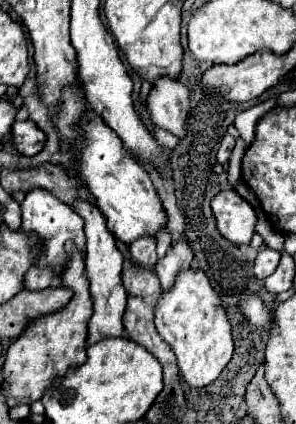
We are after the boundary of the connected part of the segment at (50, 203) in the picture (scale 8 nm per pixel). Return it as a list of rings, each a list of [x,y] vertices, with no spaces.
[[[34,188],[26,194],[22,202],[22,230],[24,232],[34,232],[42,242],[40,242],[40,256],[36,258],[34,266],[38,268],[50,268],[54,272],[54,280],[62,278],[62,272],[66,270],[68,264],[68,254],[64,250],[64,244],[70,240],[74,246],[86,254],[86,236],[84,236],[84,220],[72,210],[72,206],[66,206],[60,202],[56,196]]]

